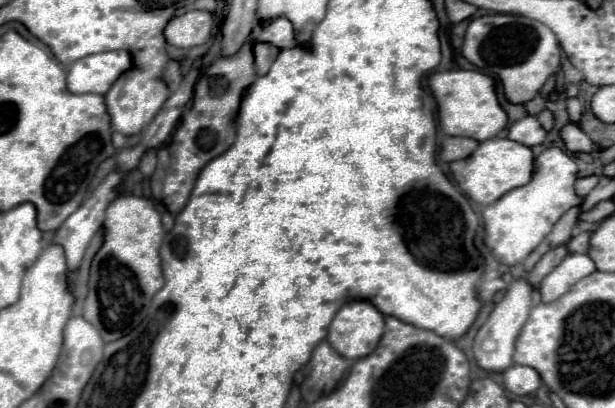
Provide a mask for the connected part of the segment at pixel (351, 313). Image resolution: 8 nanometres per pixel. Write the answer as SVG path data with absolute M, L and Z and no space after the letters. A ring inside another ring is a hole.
M368 301L346 303L328 327L328 343L346 359L370 355L384 331L384 315Z

